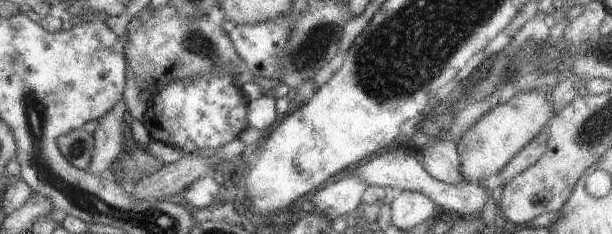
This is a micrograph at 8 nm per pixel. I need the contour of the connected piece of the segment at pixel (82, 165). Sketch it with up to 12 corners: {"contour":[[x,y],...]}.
{"contour":[[80,129],[56,137],[56,147],[72,167],[84,171],[94,135]]}

